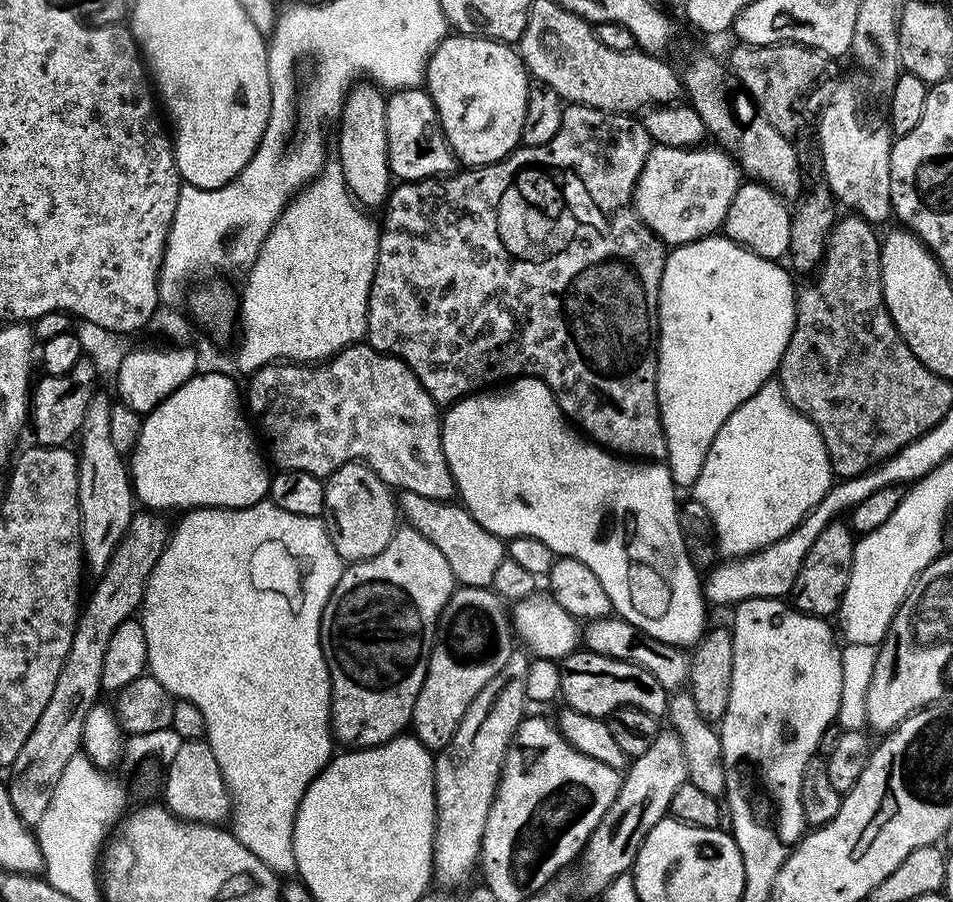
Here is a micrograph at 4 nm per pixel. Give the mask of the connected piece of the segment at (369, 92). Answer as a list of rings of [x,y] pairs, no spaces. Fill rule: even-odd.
[[[360,82],[344,100],[340,123],[340,155],[338,161],[345,184],[357,205],[379,209],[387,201],[394,177],[388,169],[388,139],[386,138],[386,96],[377,85]],[[389,183],[389,184],[388,184]],[[380,204],[380,205],[379,205]]]

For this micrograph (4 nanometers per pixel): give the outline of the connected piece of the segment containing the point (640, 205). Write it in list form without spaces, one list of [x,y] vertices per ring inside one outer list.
[[[656,146],[642,166],[642,174],[638,178],[635,190],[632,191],[632,207],[640,215],[640,221],[659,240],[664,241],[665,245],[679,246],[703,240],[706,236],[717,235],[723,229],[724,219],[730,210],[730,202],[734,202],[734,194],[738,194],[742,183],[742,171],[737,161],[722,147],[706,147]]]

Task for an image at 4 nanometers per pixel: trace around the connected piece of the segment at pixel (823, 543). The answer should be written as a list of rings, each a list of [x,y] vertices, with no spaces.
[[[847,523],[828,524],[822,530],[822,534],[814,538],[814,546],[810,546],[810,554],[806,554],[802,562],[802,570],[798,570],[798,578],[794,578],[794,586],[790,593],[792,607],[806,616],[835,617],[839,613],[840,599],[850,578],[855,549],[854,532]]]

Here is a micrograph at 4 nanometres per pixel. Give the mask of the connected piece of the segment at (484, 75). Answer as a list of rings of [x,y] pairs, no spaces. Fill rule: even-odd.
[[[450,34],[432,52],[426,91],[438,110],[448,144],[464,166],[496,164],[521,143],[530,73],[515,47],[482,36]]]

